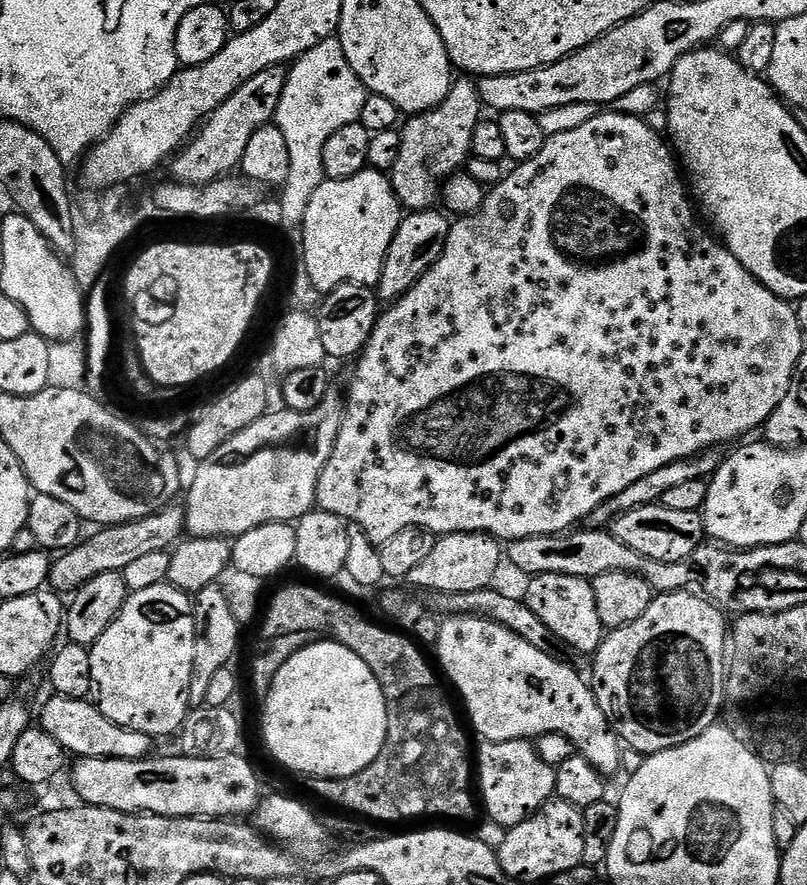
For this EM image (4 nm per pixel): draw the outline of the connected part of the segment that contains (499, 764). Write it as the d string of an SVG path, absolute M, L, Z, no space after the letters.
M532 740L484 742L481 745L478 780L480 776L480 792L484 795L484 808L491 823L500 824L506 829L513 828L553 799L556 770L542 762Z

